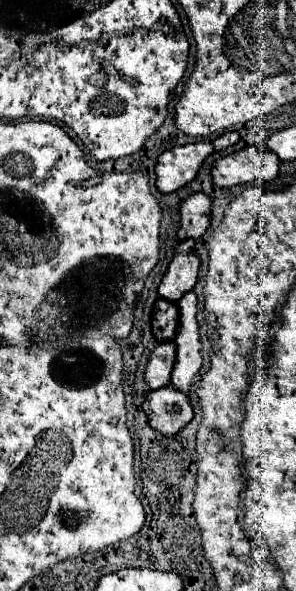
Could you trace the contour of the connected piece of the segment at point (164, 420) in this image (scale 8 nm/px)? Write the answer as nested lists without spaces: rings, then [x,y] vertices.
[[[172,385],[150,391],[144,401],[144,411],[150,417],[150,425],[164,435],[176,435],[194,417],[188,395],[176,391]]]

